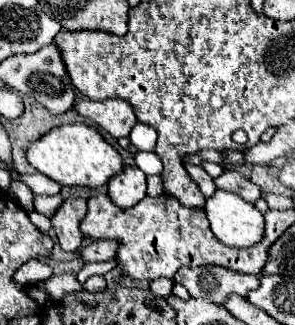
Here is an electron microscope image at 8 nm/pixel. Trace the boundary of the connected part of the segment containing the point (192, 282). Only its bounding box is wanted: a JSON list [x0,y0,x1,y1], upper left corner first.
[174,265,260,305]

